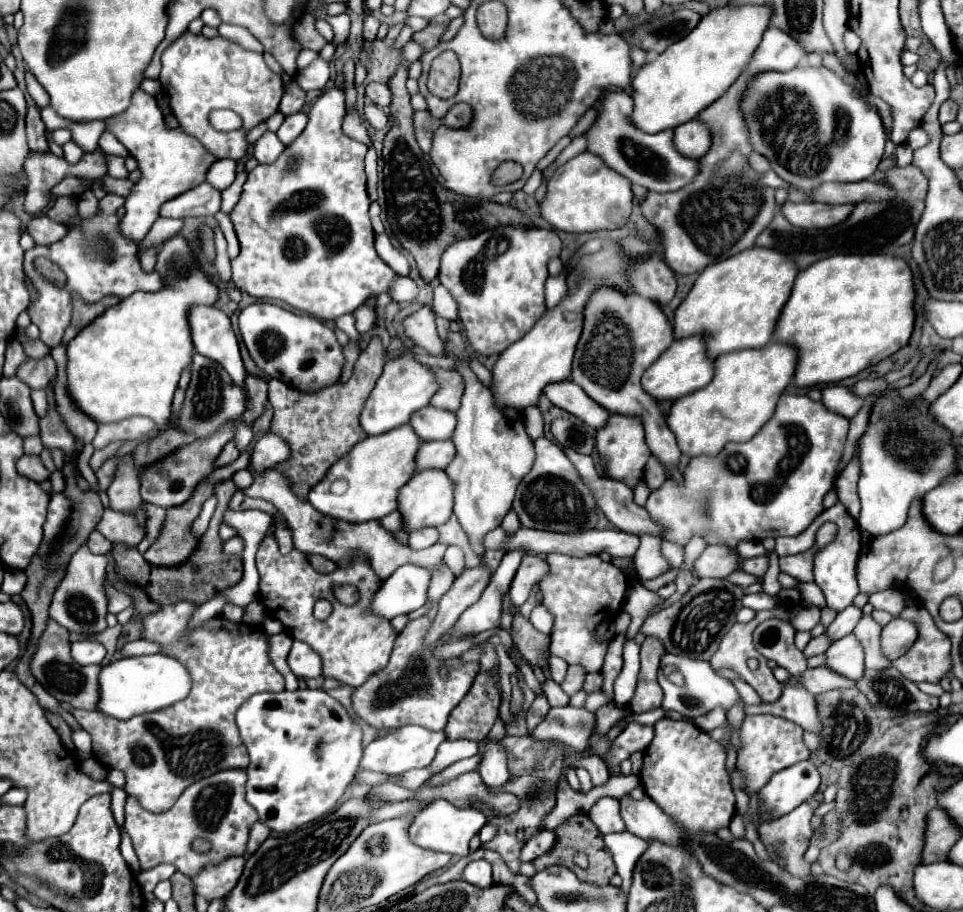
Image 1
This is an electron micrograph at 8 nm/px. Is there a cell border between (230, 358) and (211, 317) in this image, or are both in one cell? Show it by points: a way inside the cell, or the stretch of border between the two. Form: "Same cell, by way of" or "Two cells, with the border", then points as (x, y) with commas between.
Same cell, by way of (219, 333)

